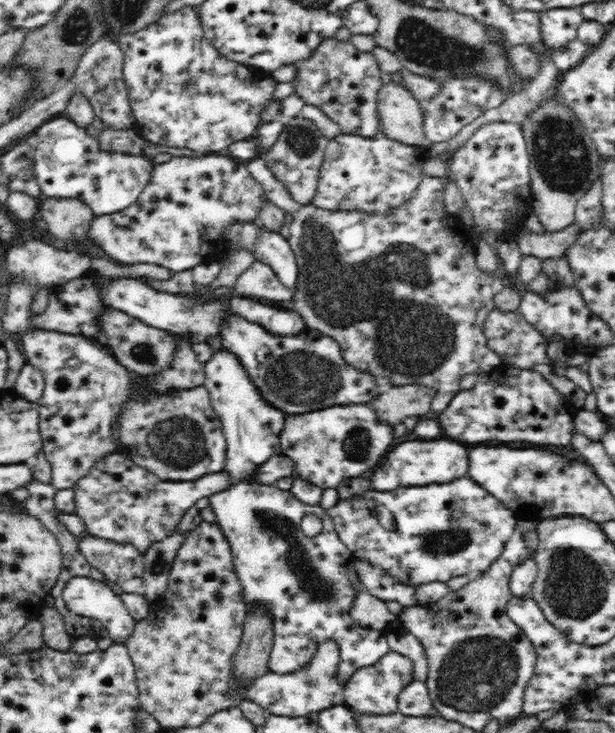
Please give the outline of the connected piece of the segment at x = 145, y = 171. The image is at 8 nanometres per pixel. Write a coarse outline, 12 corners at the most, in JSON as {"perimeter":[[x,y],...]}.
{"perimeter":[[64,117],[26,138],[48,198],[96,217],[132,206],[148,160],[108,153]]}

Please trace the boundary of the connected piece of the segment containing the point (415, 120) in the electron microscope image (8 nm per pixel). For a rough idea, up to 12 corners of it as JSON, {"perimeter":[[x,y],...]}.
{"perimeter":[[406,86],[380,88],[382,136],[431,151],[421,102]]}

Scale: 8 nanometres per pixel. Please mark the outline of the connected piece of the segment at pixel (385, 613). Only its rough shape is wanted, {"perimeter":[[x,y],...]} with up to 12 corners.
{"perimeter":[[362,587],[350,607],[354,625],[385,632],[398,619]]}

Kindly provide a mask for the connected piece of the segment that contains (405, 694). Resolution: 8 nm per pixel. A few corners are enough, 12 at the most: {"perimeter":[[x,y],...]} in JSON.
{"perimeter":[[412,681],[398,696],[406,716],[434,714],[425,681]]}

